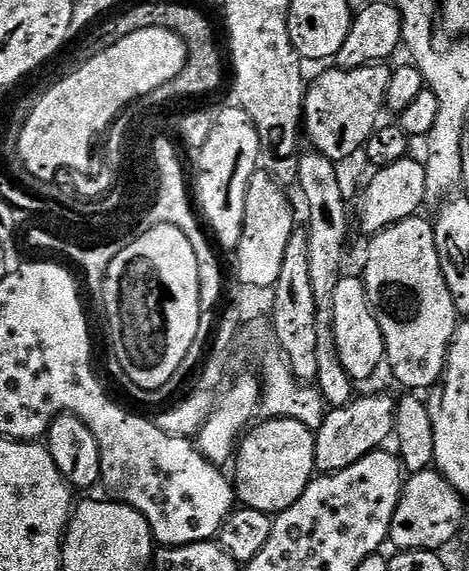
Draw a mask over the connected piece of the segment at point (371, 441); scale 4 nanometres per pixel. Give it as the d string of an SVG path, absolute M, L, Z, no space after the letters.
M383 394L358 395L343 407L326 411L321 426L314 431L315 470L321 474L336 472L382 447L391 437L394 405L394 399Z

